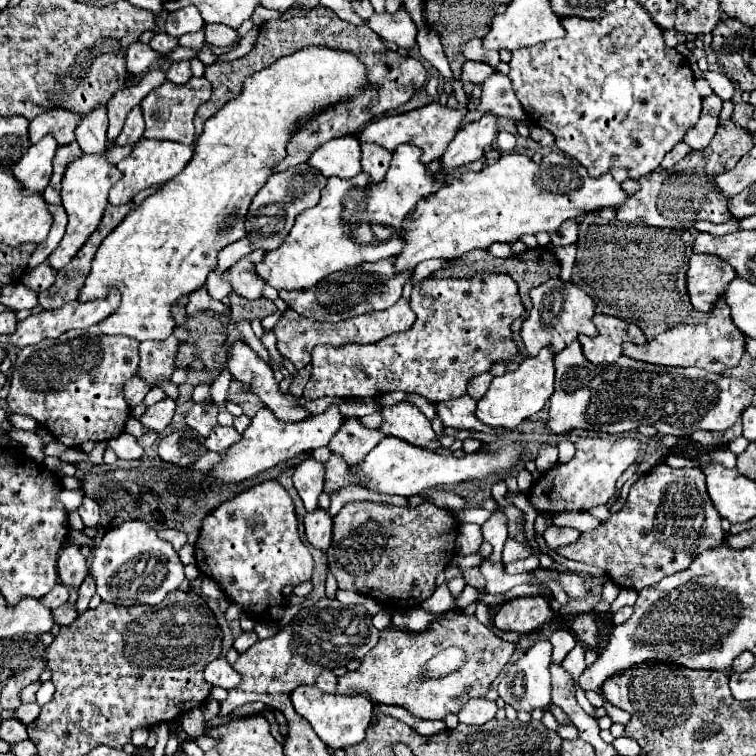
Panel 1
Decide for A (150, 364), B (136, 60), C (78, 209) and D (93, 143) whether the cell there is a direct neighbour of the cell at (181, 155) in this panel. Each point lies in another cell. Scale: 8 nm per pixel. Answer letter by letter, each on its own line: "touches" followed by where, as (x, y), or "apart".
A: apart
B: apart
C: touches (115, 183)
D: apart

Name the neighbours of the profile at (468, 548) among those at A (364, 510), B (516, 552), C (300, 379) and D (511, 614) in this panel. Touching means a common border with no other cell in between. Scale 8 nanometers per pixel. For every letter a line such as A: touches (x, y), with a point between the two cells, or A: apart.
A: touches (455, 540)
B: apart
C: apart
D: apart

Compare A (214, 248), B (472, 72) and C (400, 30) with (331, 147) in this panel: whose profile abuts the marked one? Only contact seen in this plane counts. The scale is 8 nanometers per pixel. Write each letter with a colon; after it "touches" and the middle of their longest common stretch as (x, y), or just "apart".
A: apart
B: apart
C: apart

